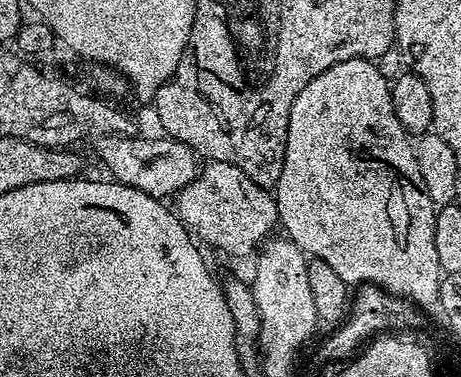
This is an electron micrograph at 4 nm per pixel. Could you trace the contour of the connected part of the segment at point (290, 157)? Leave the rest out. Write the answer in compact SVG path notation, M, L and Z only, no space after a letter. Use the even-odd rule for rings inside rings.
M349 59L324 69L320 77L312 77L312 81L308 81L308 85L300 89L300 97L296 97L288 117L284 169L280 169L280 181L276 188L278 221L281 230L286 230L283 231L285 238L290 239L310 259L324 261L324 265L329 265L347 285L374 283L388 294L398 295L419 308L429 309L428 307L438 303L438 294L444 278L444 273L440 269L440 260L436 257L436 229L434 228L436 206L429 199L422 184L420 166L417 165L415 140L411 132L406 131L404 125L400 125L400 119L396 117L396 109L392 105L391 86L391 80L383 77L377 62L369 59Z

